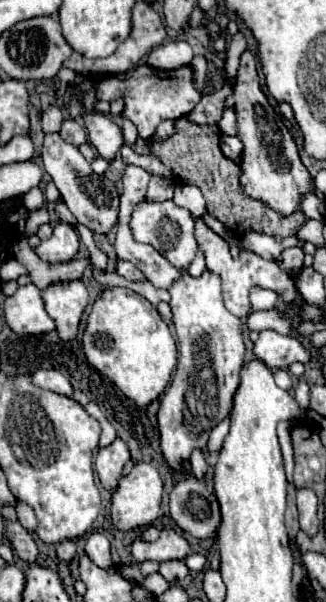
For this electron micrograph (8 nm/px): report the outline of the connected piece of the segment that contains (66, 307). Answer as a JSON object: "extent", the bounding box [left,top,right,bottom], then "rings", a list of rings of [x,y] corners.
{"extent":[42,279,88,341],"rings":[[[82,279],[58,281],[42,291],[46,313],[54,319],[62,341],[70,341],[78,333],[82,311],[88,303],[88,291]]]}

